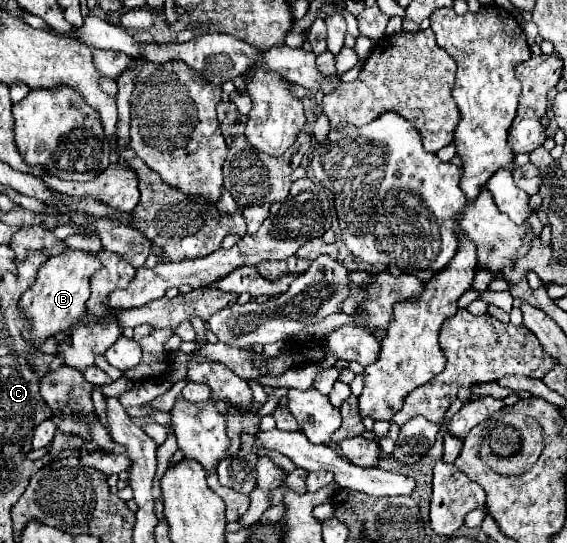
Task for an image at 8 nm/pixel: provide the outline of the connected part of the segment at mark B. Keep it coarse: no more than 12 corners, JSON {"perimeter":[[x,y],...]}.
{"perimeter":[[77,249],[45,261],[19,301],[41,347],[85,315],[99,259]]}

